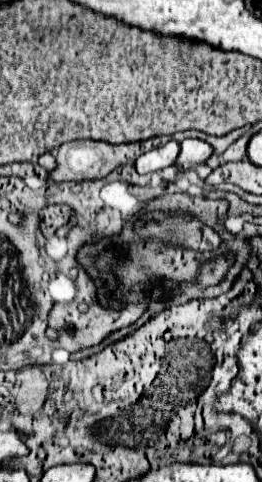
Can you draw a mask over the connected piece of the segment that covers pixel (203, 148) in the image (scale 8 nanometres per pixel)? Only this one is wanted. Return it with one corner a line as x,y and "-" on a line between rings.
185,139
181,143
181,151
179,151
179,157
175,163
179,169
189,171
189,169
203,165
211,157
211,153
213,153
213,149
209,143
201,141
201,139

